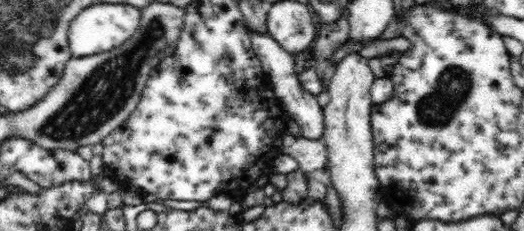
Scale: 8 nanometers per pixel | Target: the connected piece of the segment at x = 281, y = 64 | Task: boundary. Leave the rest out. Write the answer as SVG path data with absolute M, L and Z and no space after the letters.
M250 30L250 38L253 50L261 61L262 69L267 75L286 117L291 118L295 123L300 125L302 136L305 138L322 138L324 128L322 107L317 103L316 95L309 94L301 86L298 76L295 75L294 71L294 56L284 50L276 40L273 40L268 32L261 34L260 32Z

